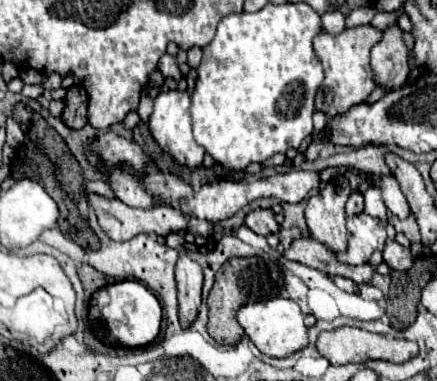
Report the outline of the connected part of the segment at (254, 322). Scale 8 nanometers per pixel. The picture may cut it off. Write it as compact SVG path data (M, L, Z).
M276 296L276 298L270 298L266 302L244 304L238 310L238 322L244 328L246 336L258 346L258 350L268 354L268 356L284 358L284 356L290 356L290 354L308 346L304 316L300 312L300 306L290 298Z

